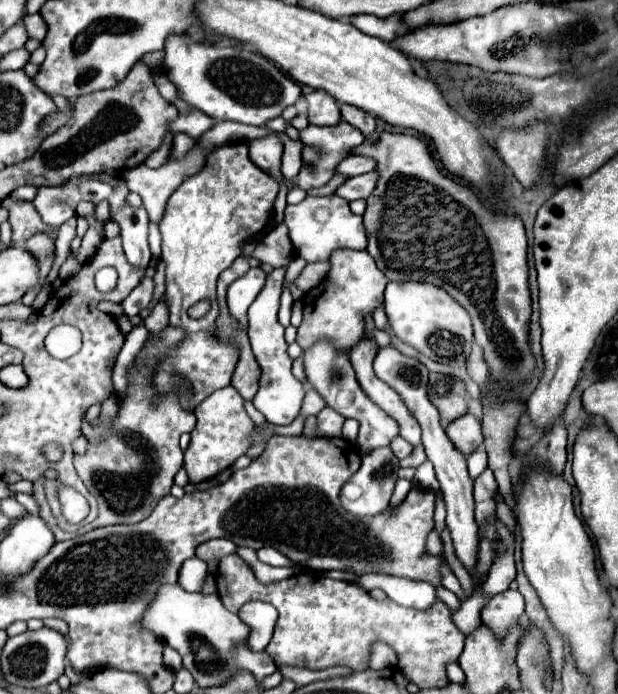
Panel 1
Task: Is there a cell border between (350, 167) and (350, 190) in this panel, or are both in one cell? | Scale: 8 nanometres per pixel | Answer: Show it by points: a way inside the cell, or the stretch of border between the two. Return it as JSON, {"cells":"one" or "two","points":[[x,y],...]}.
{"cells":"two","points":[[347,178],[353,178],[354,176],[360,174],[366,174],[366,172],[373,172],[376,169]]}

